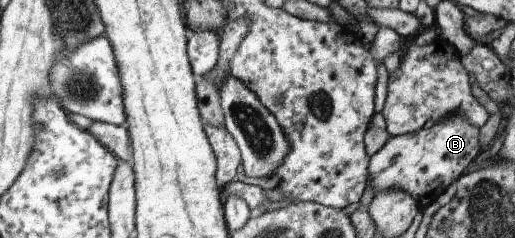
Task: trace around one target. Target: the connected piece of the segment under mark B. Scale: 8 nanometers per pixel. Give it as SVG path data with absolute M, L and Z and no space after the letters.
M453 113L453 115L447 115L437 122L428 124L420 131L389 137L389 141L370 158L368 185L373 187L374 193L387 191L387 189L407 191L413 199L417 199L423 209L423 199L435 201L442 193L445 193L449 185L457 182L467 166L472 164L480 154L479 134L479 127L471 125L461 113Z

